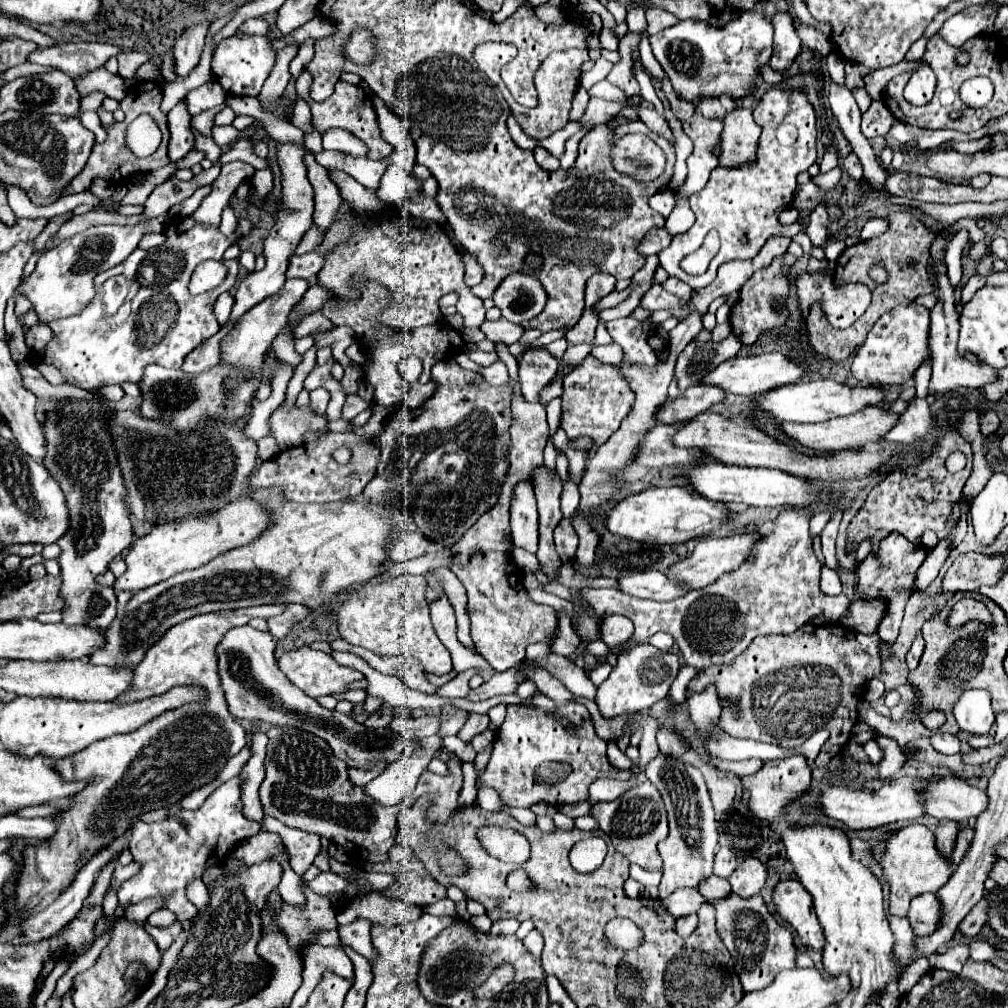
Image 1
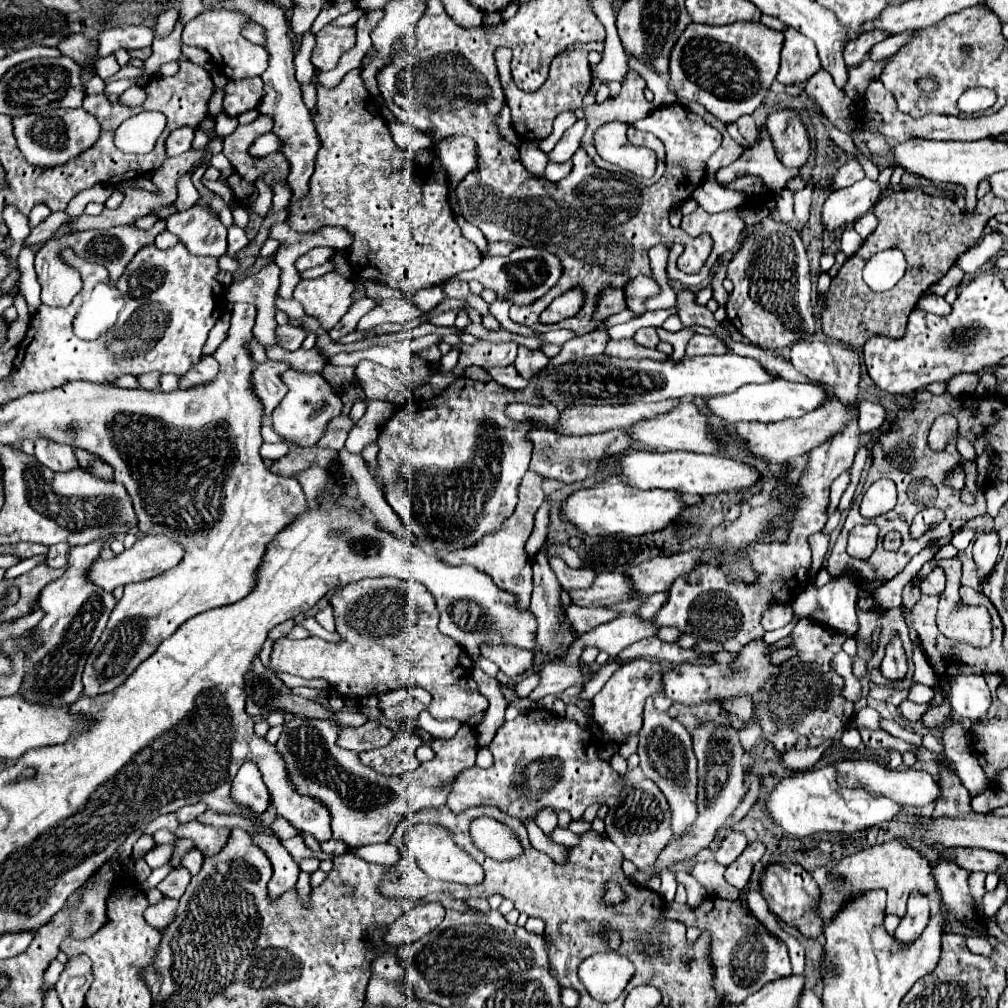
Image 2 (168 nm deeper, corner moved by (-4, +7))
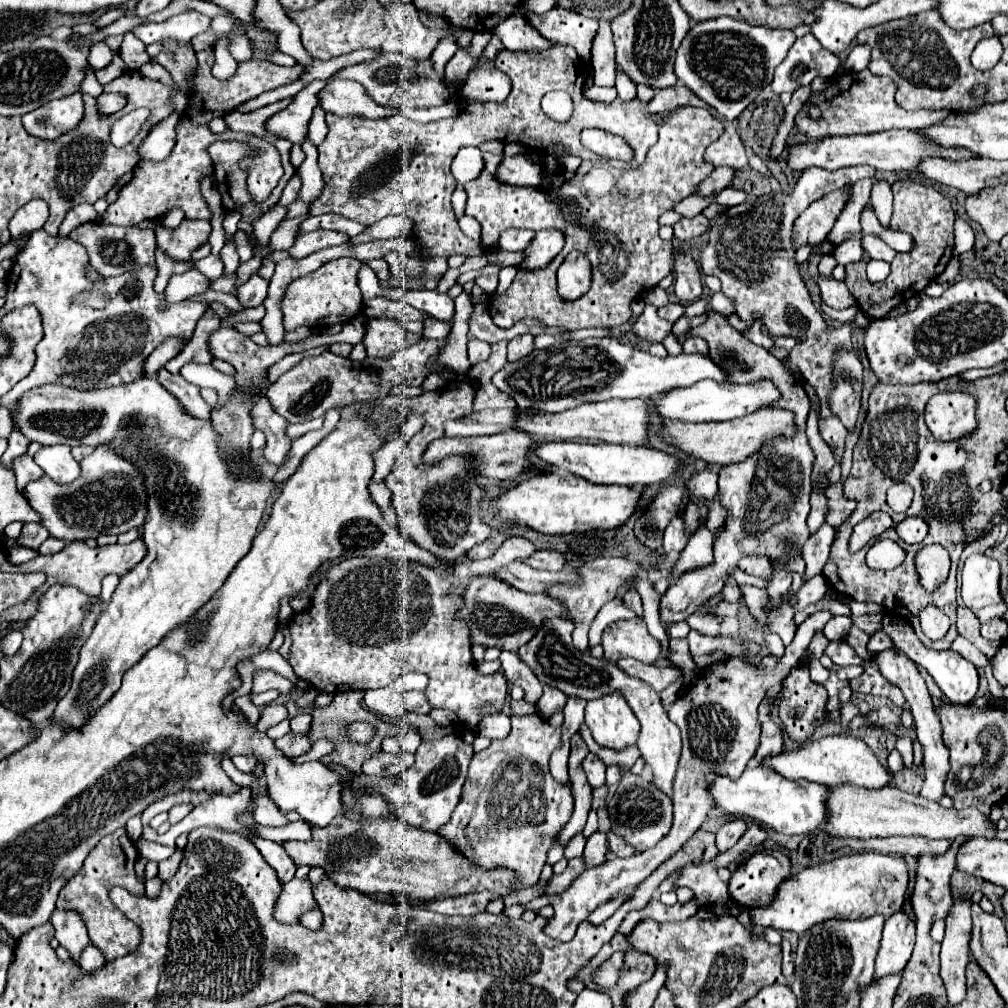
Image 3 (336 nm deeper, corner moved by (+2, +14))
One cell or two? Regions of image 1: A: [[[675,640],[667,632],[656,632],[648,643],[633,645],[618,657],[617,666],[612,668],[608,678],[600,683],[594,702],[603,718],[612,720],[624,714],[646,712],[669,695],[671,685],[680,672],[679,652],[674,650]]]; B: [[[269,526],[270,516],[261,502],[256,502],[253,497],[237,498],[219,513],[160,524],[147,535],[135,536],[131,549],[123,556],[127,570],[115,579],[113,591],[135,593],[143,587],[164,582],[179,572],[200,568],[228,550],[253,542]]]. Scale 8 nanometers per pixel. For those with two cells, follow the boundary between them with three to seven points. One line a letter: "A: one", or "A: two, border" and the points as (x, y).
A: two, border (647, 643), (654, 645), (662, 651), (673, 650)
B: one

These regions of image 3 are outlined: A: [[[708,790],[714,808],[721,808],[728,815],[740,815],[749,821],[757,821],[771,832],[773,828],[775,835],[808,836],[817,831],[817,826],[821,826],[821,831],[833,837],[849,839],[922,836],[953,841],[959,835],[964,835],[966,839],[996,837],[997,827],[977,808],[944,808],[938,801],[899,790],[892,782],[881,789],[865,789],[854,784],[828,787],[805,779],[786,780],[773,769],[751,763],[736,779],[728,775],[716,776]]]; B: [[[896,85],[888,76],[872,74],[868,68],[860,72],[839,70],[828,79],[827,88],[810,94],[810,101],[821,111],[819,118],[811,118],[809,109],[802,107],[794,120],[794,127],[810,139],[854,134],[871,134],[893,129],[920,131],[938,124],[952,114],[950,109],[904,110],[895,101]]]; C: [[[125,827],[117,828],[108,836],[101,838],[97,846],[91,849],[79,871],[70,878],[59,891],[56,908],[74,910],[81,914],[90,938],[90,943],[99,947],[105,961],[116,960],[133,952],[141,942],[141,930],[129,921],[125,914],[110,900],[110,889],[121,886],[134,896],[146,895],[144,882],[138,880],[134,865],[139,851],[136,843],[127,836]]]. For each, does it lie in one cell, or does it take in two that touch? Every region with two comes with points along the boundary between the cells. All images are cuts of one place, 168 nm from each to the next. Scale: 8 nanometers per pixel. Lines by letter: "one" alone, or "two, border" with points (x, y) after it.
A: two, border (829, 787), (827, 794), (827, 816), (821, 826)
B: one
C: one

